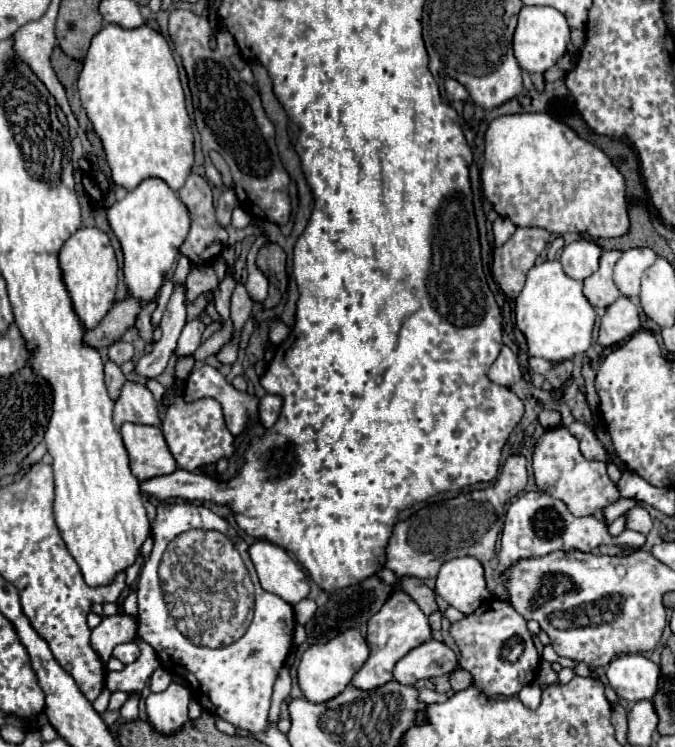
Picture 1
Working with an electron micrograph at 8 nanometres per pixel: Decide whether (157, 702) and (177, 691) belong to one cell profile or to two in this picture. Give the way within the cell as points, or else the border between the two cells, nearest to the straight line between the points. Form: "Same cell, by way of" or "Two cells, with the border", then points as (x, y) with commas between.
Same cell, by way of (167, 699)

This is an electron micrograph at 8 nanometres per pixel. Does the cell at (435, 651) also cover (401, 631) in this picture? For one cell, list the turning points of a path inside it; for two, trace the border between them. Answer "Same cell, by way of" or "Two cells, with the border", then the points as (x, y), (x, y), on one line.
Two cells, with the border (393, 680), (393, 670), (396, 663), (404, 655), (412, 651), (412, 649), (431, 639)

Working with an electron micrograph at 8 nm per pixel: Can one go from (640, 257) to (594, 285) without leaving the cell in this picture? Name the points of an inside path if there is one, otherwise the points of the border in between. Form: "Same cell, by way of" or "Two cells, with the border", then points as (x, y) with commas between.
Two cells, with the border (621, 296), (620, 290), (618, 289), (618, 287), (616, 287), (616, 284), (613, 280), (613, 270), (616, 266), (616, 263), (620, 260), (622, 252)

